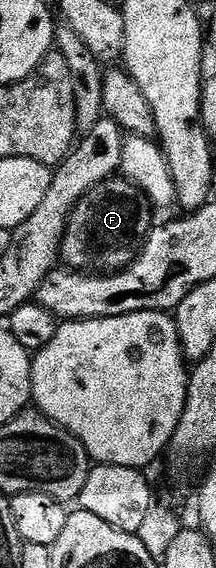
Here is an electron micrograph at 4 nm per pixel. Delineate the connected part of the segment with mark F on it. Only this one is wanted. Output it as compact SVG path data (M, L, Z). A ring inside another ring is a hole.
M111 178L96 185L70 215L62 238L61 263L67 269L87 274L109 274L126 268L137 258L150 235L155 223L153 214L150 201L129 180Z

